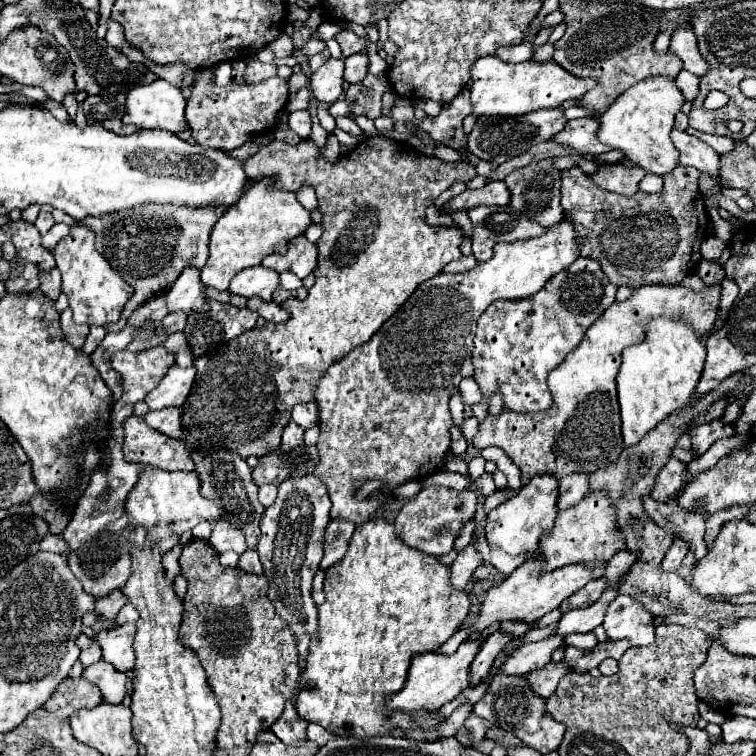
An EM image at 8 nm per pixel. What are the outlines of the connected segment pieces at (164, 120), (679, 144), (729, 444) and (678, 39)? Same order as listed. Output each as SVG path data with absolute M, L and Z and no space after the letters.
M155 79L149 85L137 85L127 93L125 103L125 115L123 123L131 123L139 129L163 129L171 133L181 133L189 129L189 123L185 121L185 99L181 89L173 87L171 83L163 79Z
M679 129L671 131L671 139L673 139L677 151L681 153L681 165L691 165L691 167L699 169L701 173L711 175L713 181L721 185L721 189L727 187L721 183L721 177L719 177L719 155L709 145L705 145L697 137L683 133Z
M737 433L734 436L716 441L705 454L687 464L688 482L692 481L699 473L713 467L725 455L731 453L736 448L740 448L742 445L745 446L747 440L747 435Z
M677 29L675 35L671 37L671 51L677 53L683 61L683 69L687 69L689 73L701 77L709 73L709 63L701 57L699 49L697 49L697 39L695 33L691 29Z

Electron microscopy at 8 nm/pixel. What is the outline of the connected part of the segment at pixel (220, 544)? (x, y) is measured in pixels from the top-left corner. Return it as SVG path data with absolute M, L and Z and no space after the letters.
M221 521L213 527L211 539L209 543L219 551L235 551L237 555L243 555L247 551L247 543L245 543L245 535L241 535L241 531L237 531L237 527L233 527L227 521Z

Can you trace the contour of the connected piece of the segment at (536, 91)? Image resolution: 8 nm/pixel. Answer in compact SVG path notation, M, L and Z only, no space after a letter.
M481 57L471 67L471 79L473 79L471 103L473 103L473 113L477 117L479 115L523 115L523 113L531 113L537 109L559 107L567 99L581 99L589 89L593 89L597 85L595 79L579 79L579 77L571 75L561 65L557 65L553 59L549 63L533 63L533 61L505 63L497 57Z

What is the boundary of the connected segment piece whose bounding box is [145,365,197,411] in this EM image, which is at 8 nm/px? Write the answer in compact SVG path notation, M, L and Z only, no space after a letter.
M173 365L163 381L159 383L159 387L155 391L151 391L145 399L145 403L149 405L149 409L159 411L165 407L183 407L183 403L187 401L187 395L193 387L195 381L195 367L177 367Z

